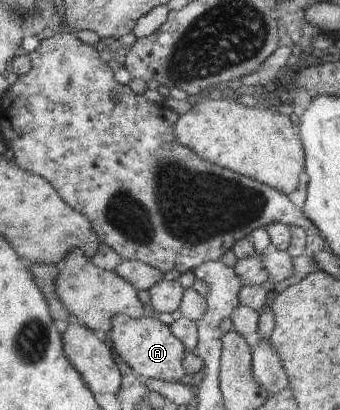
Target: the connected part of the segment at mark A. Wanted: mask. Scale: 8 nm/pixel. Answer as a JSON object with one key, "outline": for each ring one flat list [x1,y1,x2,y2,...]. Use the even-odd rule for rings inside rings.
{"outline":[[121,314,114,317,112,322,110,339,113,349,144,379,179,382,186,373,200,373,203,365,201,358,196,352,187,352,184,341,158,318,146,317,136,320]]}

